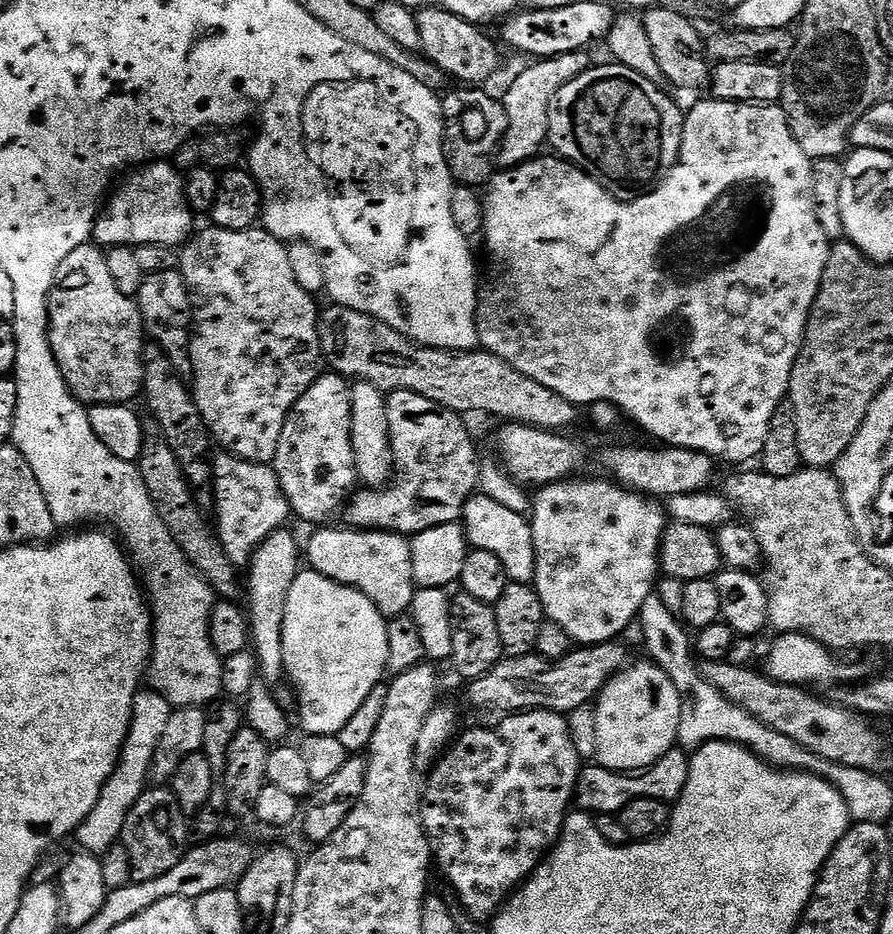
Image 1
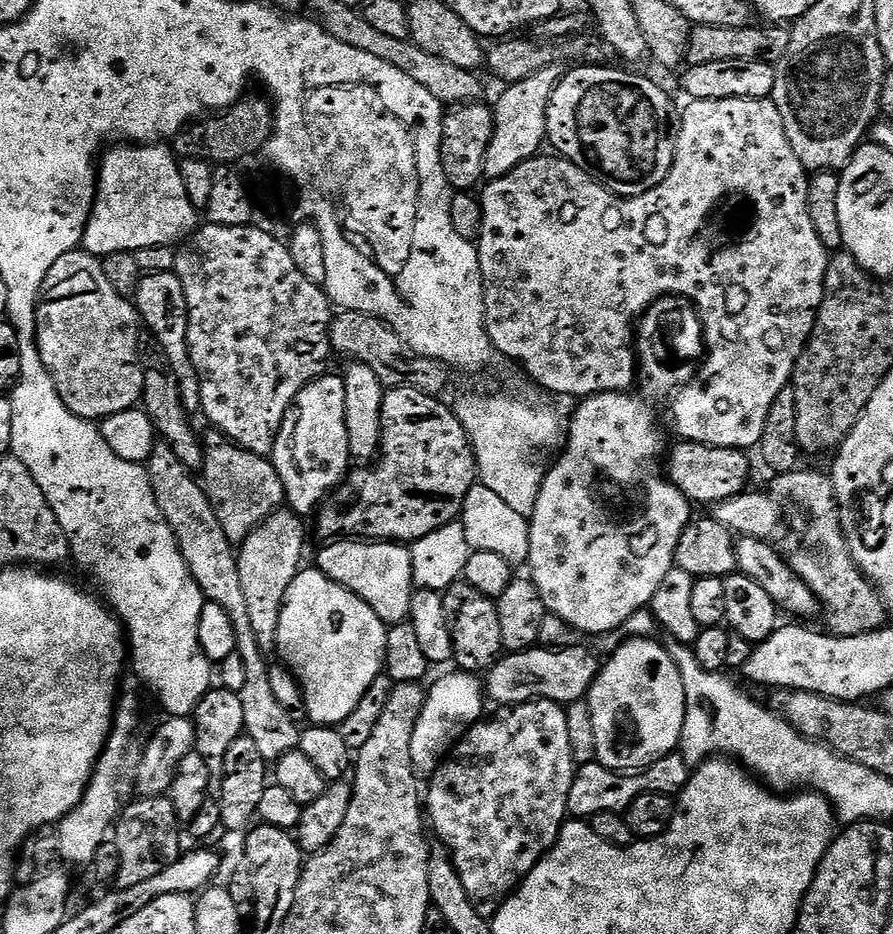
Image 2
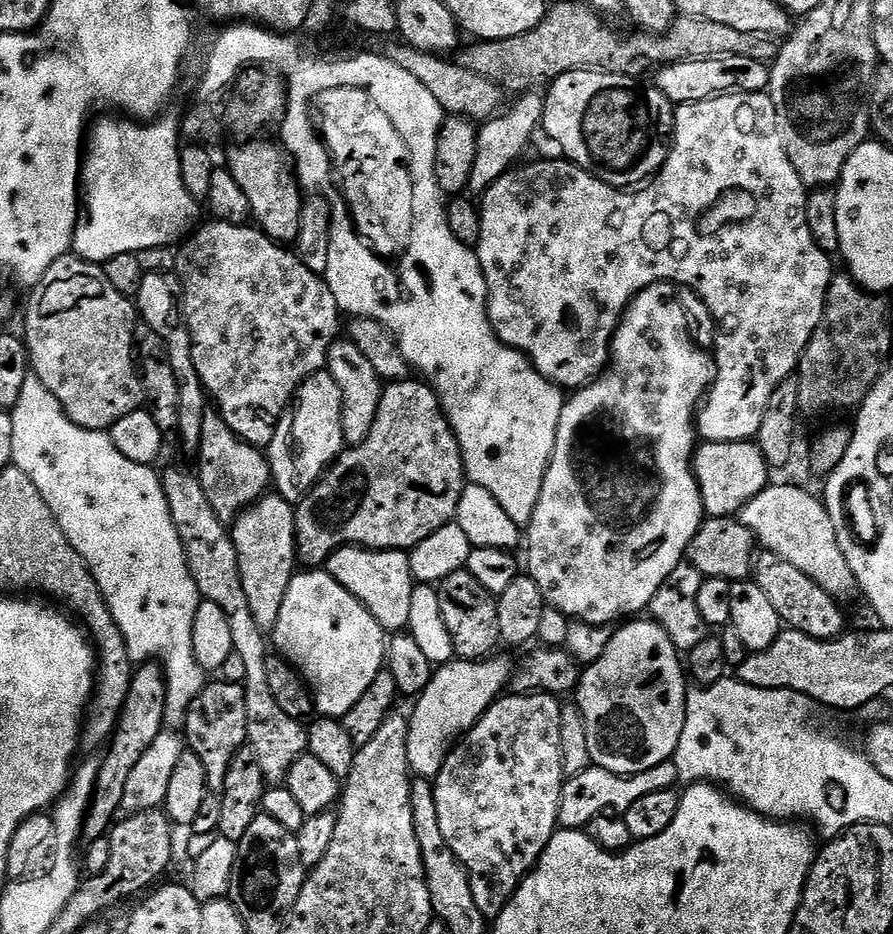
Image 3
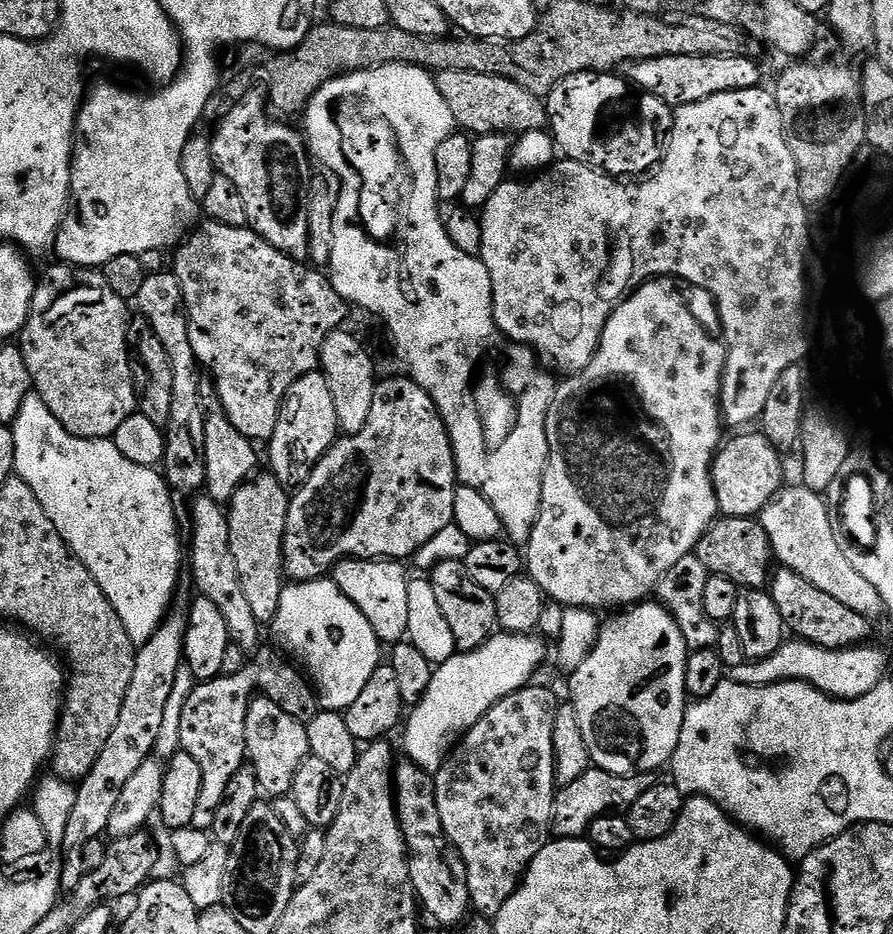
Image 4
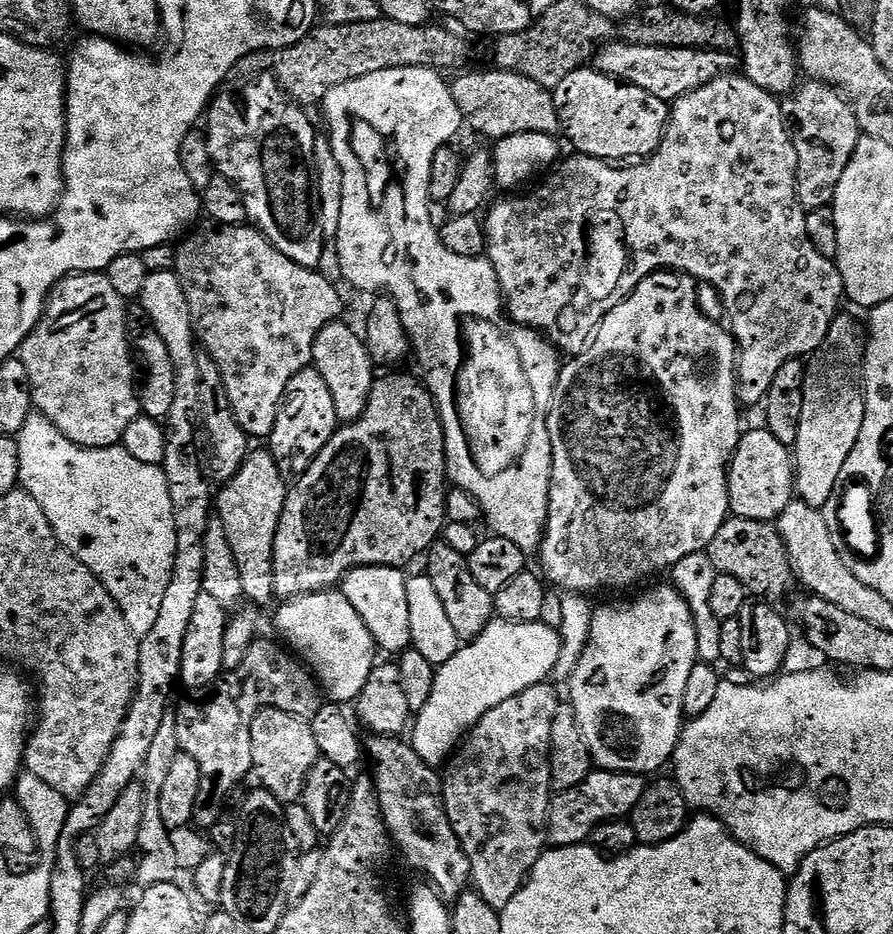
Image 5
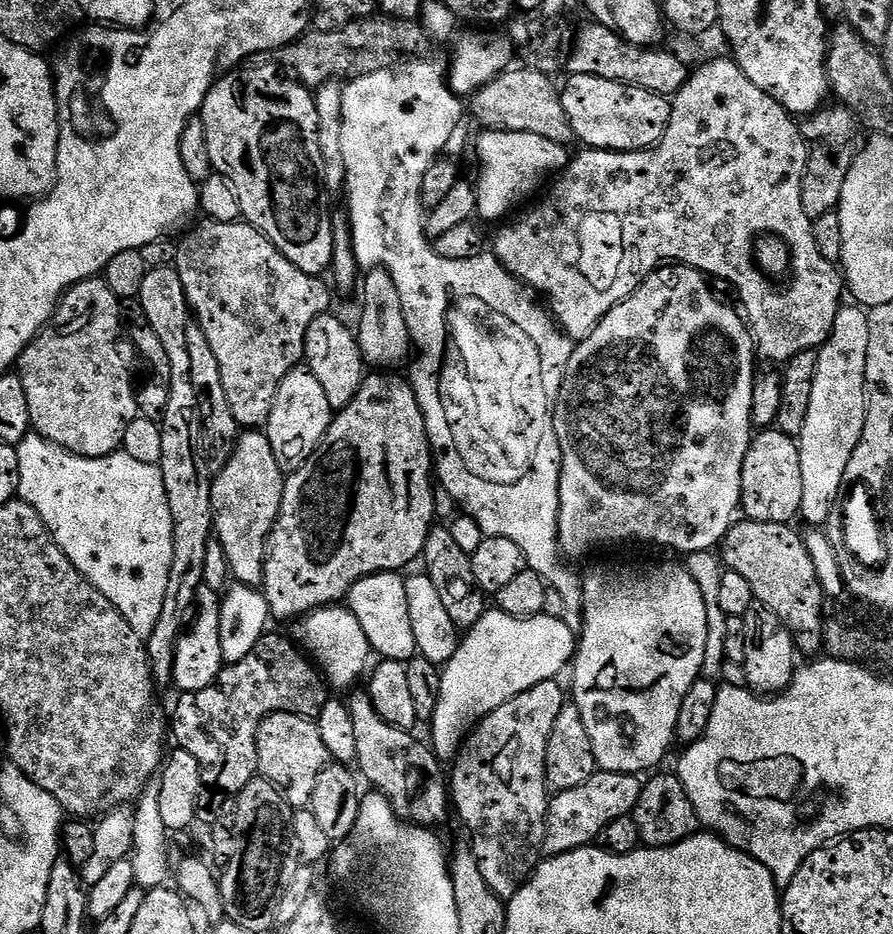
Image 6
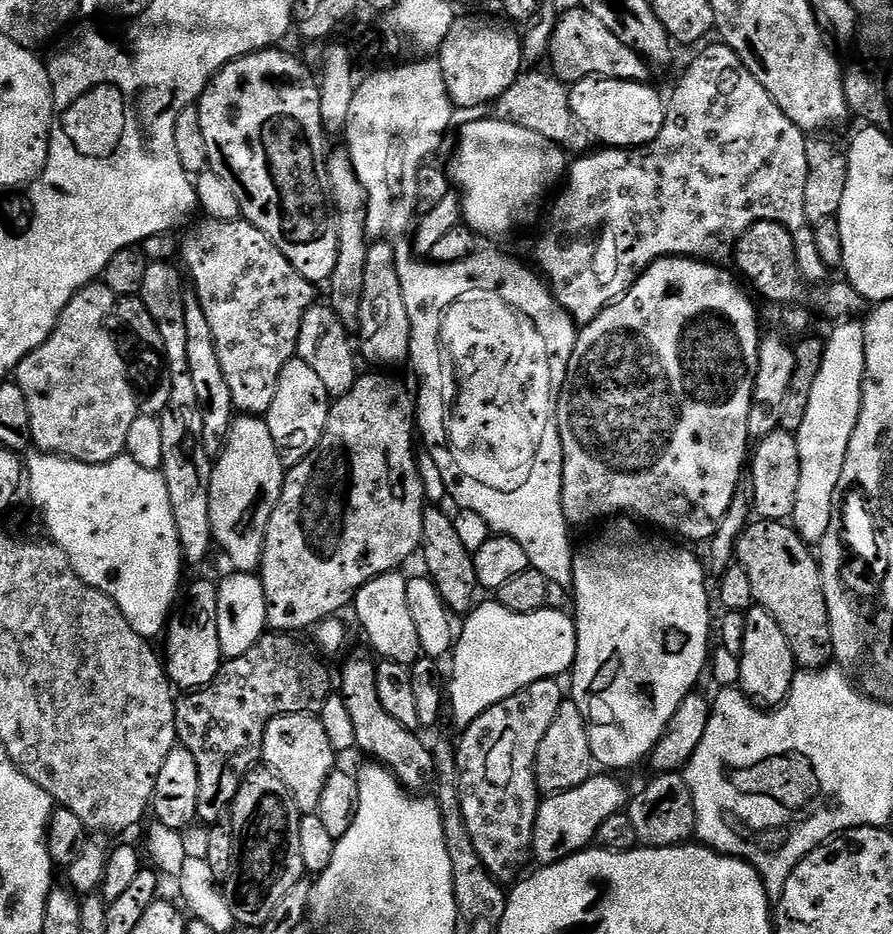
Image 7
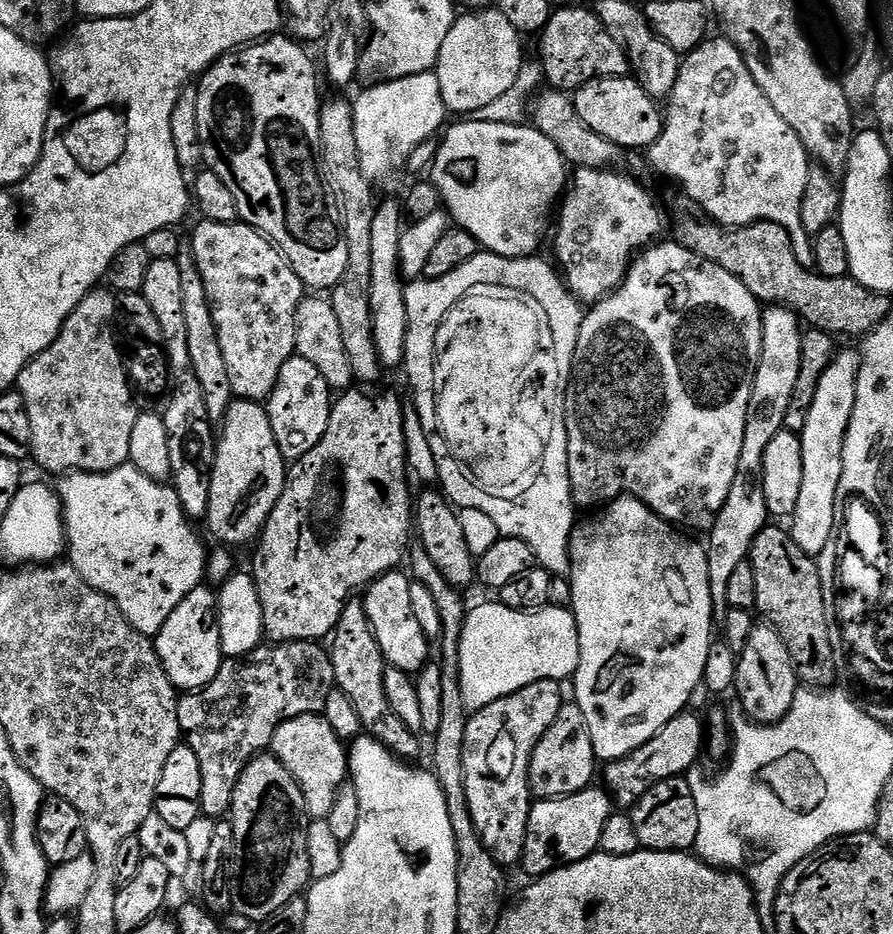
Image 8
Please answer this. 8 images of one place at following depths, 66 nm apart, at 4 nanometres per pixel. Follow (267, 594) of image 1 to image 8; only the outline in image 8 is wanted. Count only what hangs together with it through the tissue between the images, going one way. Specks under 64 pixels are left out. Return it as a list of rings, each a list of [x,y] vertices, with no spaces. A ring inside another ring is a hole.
[[[233,399],[232,405],[226,410],[223,421],[219,425],[215,446],[216,461],[212,464],[206,525],[208,524],[209,530],[220,539],[221,545],[233,546],[232,544],[248,543],[251,545],[259,541],[260,533],[264,530],[264,523],[270,518],[282,494],[286,479],[286,461],[274,438],[274,426],[270,426],[267,407],[254,400]]]

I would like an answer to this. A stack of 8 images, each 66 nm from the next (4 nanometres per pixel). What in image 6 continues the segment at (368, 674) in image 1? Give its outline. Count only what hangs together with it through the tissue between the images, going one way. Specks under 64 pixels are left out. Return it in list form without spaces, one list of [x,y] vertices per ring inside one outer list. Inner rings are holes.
[[[329,606],[315,609],[299,621],[300,640],[303,651],[314,661],[325,681],[333,689],[351,689],[360,675],[365,675],[369,667],[370,649],[366,634],[362,634],[362,626],[358,626],[358,618],[344,606]],[[301,623],[301,624],[300,624]],[[304,643],[304,644],[303,644]],[[368,664],[368,665],[367,665]],[[364,667],[365,672],[364,672]],[[364,672],[364,673],[363,673]],[[336,687],[336,688],[335,688]]]

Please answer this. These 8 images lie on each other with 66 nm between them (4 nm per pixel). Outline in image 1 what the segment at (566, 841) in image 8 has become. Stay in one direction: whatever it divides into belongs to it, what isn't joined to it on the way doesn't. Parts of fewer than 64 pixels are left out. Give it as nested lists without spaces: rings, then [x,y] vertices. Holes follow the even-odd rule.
[[[677,746],[670,749],[662,758],[658,758],[658,762],[654,762],[639,774],[612,772],[608,768],[599,766],[585,767],[576,783],[574,800],[583,811],[589,814],[618,814],[627,804],[638,798],[654,798],[669,802],[679,800],[682,790],[686,790],[686,782],[689,778],[689,753]]]

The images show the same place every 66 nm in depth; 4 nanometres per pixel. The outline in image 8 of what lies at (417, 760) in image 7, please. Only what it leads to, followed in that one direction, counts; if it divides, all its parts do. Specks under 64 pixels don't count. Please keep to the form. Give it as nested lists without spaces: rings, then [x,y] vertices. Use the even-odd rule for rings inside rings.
[[[363,599],[349,600],[342,610],[340,621],[336,624],[336,631],[330,640],[330,655],[334,666],[336,688],[354,702],[361,729],[378,743],[384,744],[396,757],[408,762],[415,761],[415,756],[420,752],[421,737],[408,729],[403,724],[402,718],[394,714],[394,710],[390,710],[384,681],[386,661],[378,646],[378,638],[374,638],[370,618],[366,618]]]

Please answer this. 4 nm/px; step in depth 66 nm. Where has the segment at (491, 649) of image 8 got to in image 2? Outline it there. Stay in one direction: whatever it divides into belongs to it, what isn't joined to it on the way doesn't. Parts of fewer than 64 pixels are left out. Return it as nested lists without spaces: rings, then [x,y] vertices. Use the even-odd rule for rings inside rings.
[[[452,670],[449,676],[436,680],[427,689],[420,717],[416,719],[414,732],[410,738],[410,758],[412,771],[417,777],[430,778],[444,763],[450,749],[460,737],[477,723],[480,711],[486,705],[486,688],[479,675],[471,672]]]

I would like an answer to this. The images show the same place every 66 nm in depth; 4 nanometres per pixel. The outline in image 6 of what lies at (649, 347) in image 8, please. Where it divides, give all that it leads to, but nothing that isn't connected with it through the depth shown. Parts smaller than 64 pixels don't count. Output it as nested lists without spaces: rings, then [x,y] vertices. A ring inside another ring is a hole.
[[[672,264],[671,266],[661,266],[656,271],[650,273],[643,282],[636,287],[632,295],[627,296],[618,306],[614,306],[602,317],[596,324],[596,329],[582,341],[579,341],[573,347],[572,357],[566,366],[566,374],[562,378],[560,393],[556,399],[556,413],[554,414],[554,441],[560,447],[560,457],[558,463],[560,466],[560,505],[558,506],[558,538],[560,540],[561,553],[569,561],[584,560],[591,552],[596,552],[599,548],[608,548],[611,544],[628,544],[631,540],[637,540],[640,544],[657,544],[660,548],[673,548],[676,552],[708,552],[717,547],[723,541],[724,535],[732,529],[735,512],[741,511],[740,495],[742,494],[742,462],[746,458],[746,450],[752,444],[754,429],[752,427],[752,395],[758,375],[758,357],[756,355],[756,346],[752,339],[752,334],[744,322],[743,315],[735,307],[723,304],[718,297],[712,293],[709,277],[705,276],[697,268],[690,268],[687,264]]]

